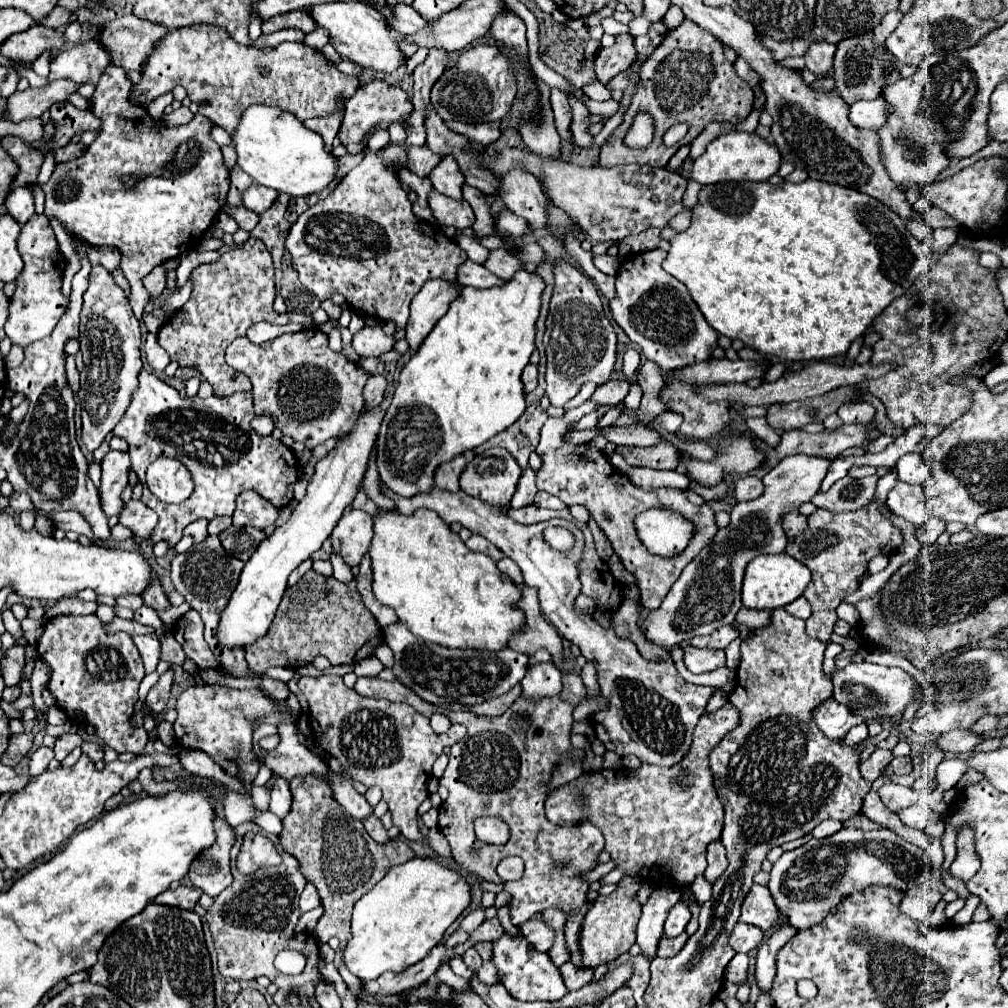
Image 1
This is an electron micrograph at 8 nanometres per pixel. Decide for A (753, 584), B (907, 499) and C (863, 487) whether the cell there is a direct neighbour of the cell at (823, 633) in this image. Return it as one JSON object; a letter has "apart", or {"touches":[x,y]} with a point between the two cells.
{"A":{"touches":[805,565]},"B":{"touches":[889,508]},"C":{"touches":[845,511]}}

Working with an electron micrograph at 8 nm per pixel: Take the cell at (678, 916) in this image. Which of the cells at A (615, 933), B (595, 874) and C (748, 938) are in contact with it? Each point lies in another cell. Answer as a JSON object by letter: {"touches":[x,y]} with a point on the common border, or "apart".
{"A":"apart","B":"apart","C":"apart"}

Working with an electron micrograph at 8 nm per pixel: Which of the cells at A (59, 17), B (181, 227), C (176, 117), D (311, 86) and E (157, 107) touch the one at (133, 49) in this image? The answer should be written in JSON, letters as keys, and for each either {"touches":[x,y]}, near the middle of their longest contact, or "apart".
{"A":"apart","B":{"touches":[120,66]},"C":"apart","D":{"touches":[154,50]},"E":"apart"}

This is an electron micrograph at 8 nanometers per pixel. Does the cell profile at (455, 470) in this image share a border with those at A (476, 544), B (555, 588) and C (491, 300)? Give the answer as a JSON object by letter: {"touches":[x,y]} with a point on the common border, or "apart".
{"A":"apart","B":{"touches":[445,488]},"C":{"touches":[440,464]}}

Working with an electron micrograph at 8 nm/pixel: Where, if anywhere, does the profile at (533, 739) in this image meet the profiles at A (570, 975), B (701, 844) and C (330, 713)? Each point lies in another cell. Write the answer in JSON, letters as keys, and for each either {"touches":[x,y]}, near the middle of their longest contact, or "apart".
{"A":{"touches":[574,964]},"B":{"touches":[545,812]},"C":{"touches":[465,732]}}

